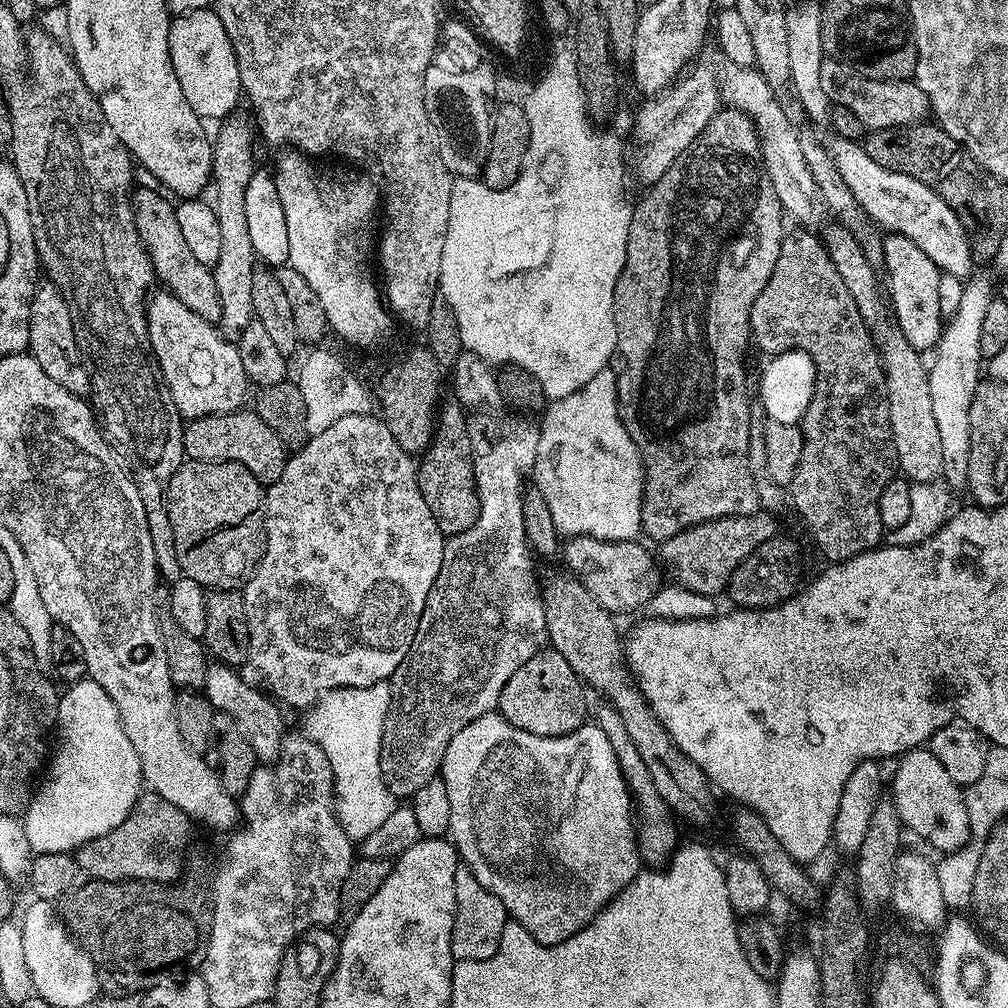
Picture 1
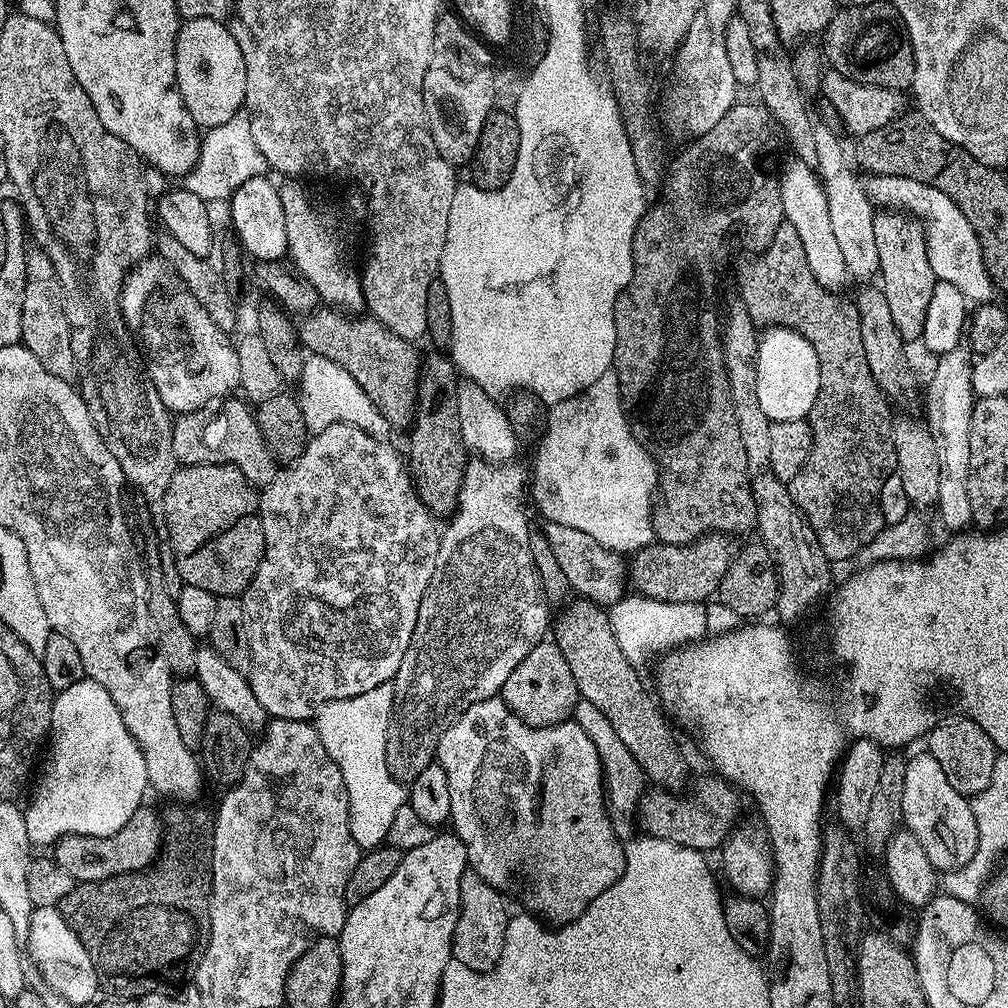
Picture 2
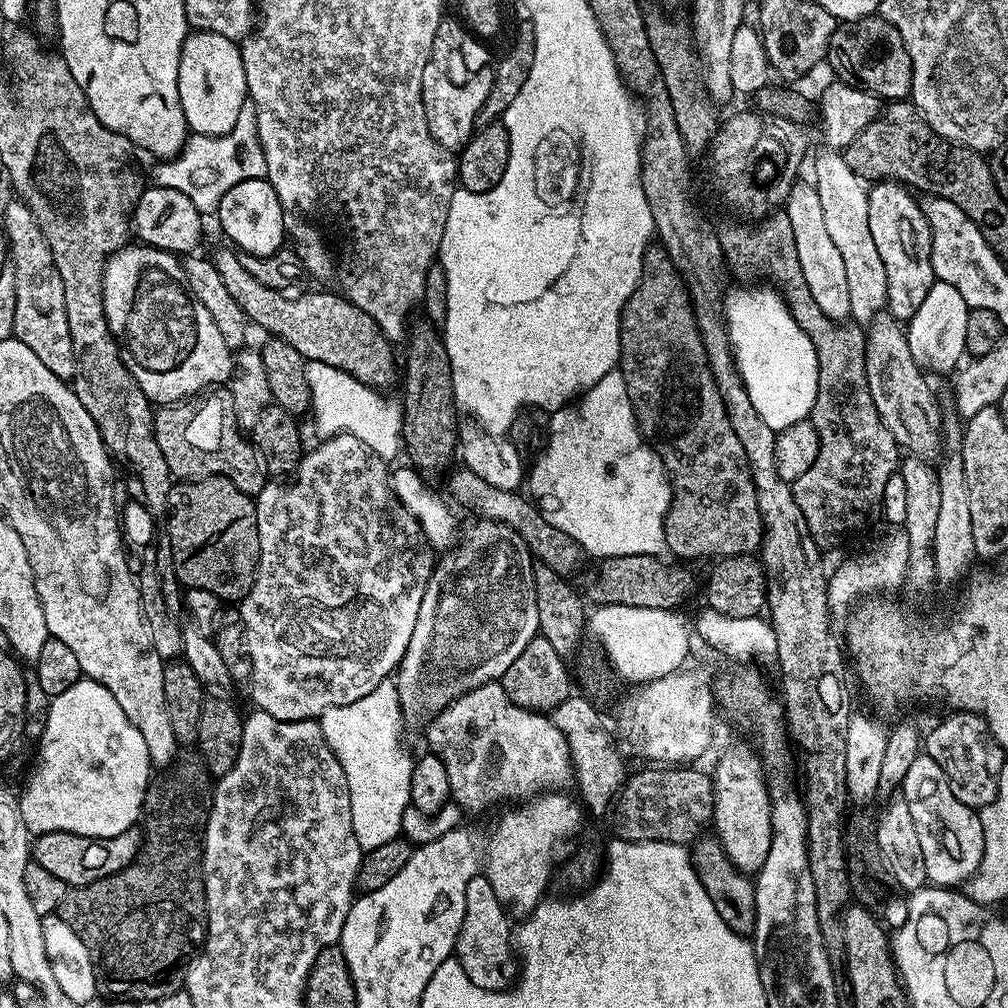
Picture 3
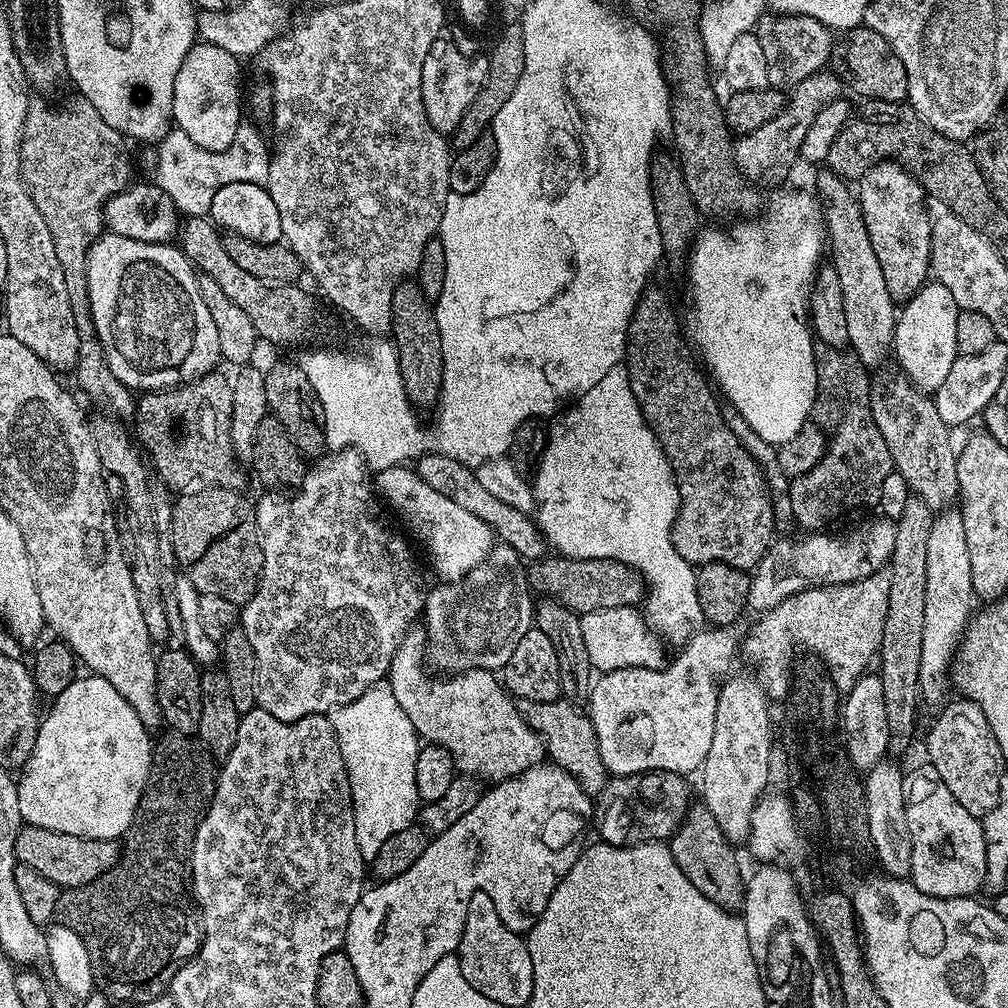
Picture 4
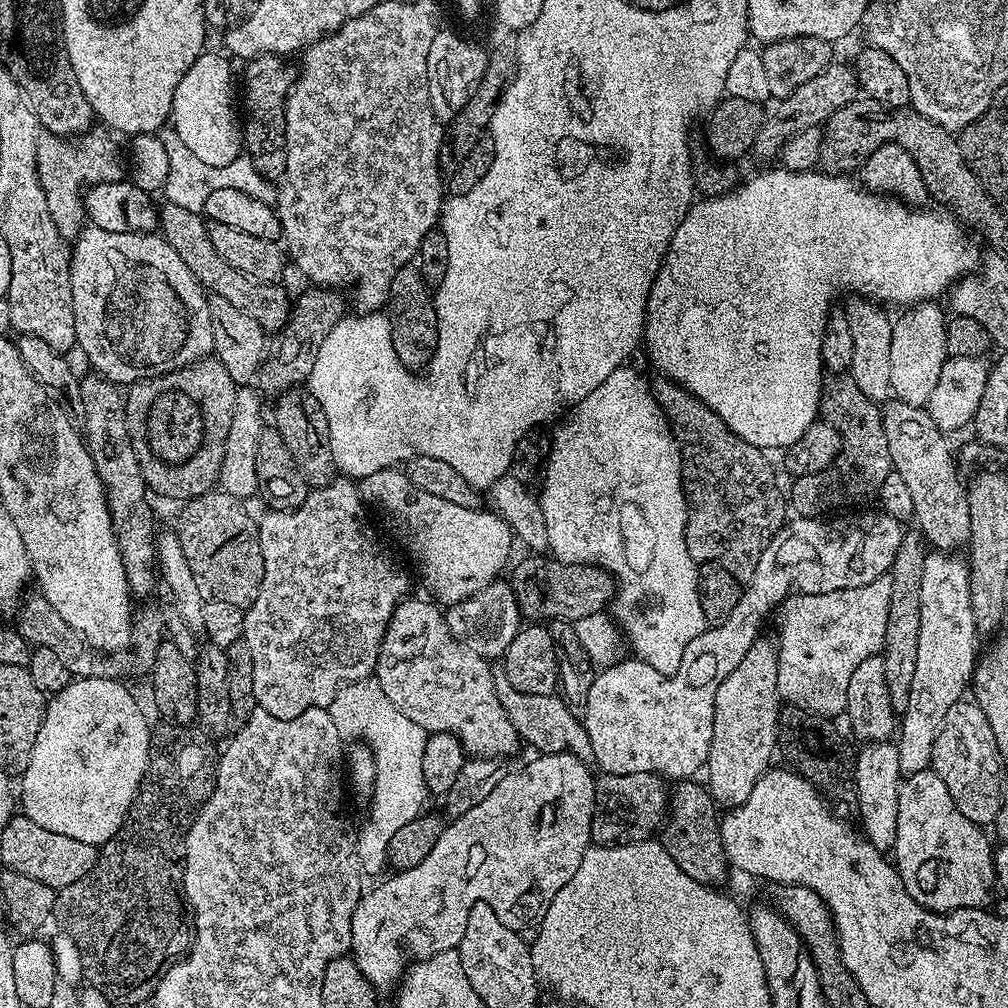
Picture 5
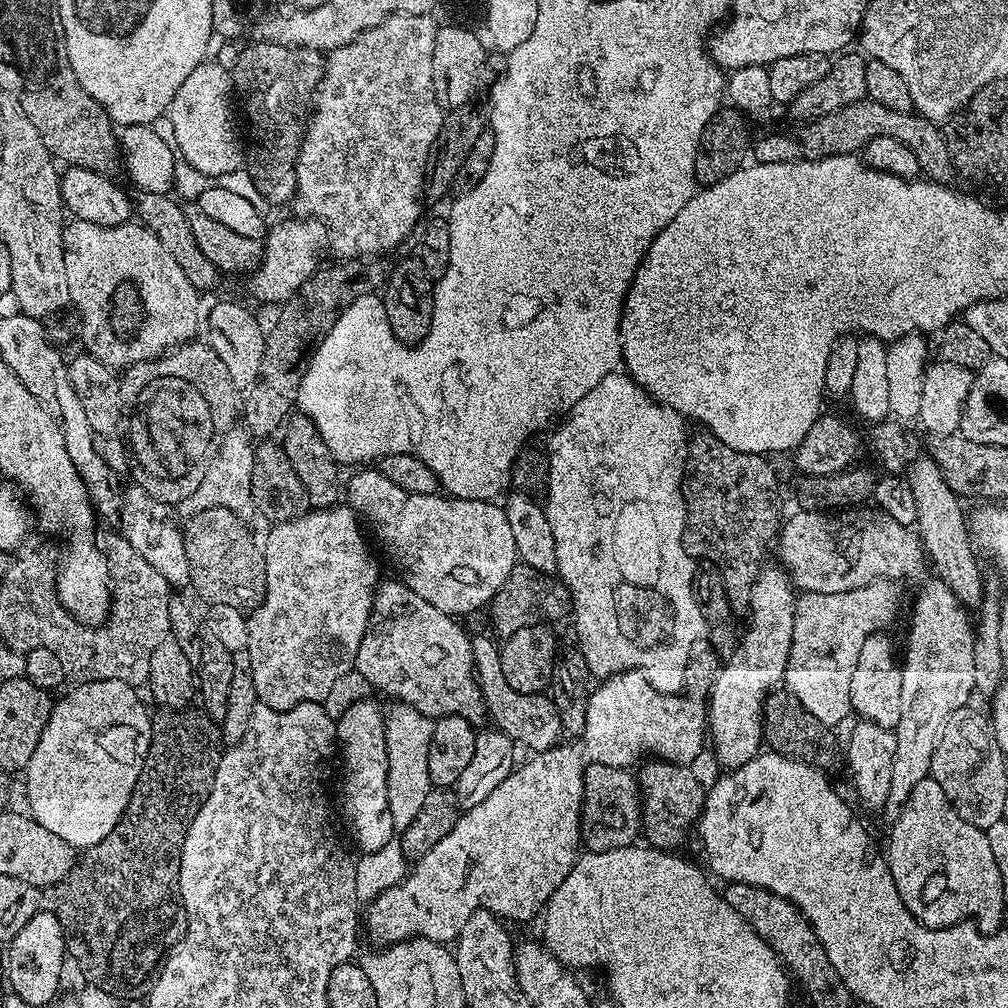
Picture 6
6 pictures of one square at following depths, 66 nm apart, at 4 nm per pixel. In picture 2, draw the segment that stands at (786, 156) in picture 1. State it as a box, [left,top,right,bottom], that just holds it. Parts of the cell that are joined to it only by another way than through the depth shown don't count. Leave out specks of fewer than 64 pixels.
[778,158,850,293]

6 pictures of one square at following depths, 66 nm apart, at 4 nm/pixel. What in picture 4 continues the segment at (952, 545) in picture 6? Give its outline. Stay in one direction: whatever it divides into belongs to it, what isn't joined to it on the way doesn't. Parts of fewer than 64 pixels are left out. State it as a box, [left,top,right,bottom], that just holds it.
[873,379,960,510]

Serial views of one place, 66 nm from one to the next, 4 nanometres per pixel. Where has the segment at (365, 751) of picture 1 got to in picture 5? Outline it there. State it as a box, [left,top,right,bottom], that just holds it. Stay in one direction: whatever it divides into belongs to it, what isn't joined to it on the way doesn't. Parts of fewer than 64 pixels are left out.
[327,678,429,877]

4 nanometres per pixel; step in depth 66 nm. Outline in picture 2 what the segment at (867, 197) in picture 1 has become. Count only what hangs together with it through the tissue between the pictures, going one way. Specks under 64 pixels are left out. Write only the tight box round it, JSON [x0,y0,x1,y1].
[863,175,994,305]

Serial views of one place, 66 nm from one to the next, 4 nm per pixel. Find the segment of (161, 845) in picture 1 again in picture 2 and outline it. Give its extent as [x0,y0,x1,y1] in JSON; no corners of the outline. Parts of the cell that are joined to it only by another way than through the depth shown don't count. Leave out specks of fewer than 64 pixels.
[54,806,164,882]

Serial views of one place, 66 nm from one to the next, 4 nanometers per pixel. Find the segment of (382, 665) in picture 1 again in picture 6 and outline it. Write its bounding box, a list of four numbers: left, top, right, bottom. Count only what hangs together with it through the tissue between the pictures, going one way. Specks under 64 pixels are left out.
[246,502,382,712]

